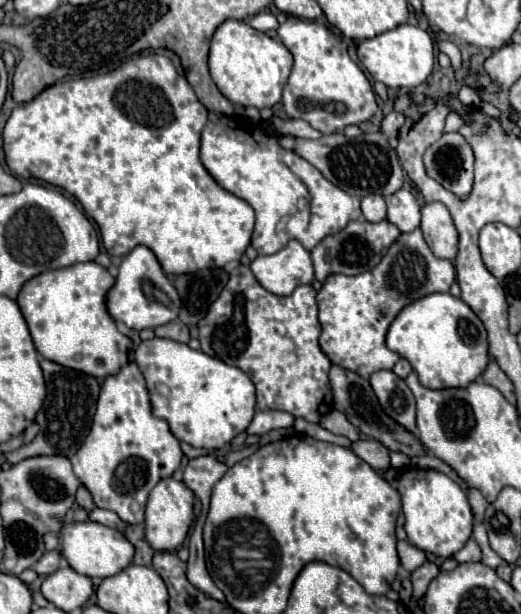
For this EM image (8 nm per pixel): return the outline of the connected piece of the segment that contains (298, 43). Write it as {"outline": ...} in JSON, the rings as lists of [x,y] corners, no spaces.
{"outline":[[[289,17],[283,25],[279,25],[277,37],[293,55],[293,69],[281,99],[287,117],[303,119],[325,135],[371,119],[371,115],[377,111],[373,87],[365,73],[351,61],[347,49],[339,45],[325,25]]]}

